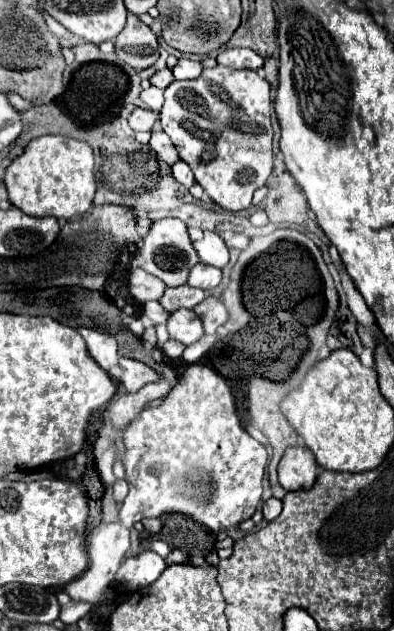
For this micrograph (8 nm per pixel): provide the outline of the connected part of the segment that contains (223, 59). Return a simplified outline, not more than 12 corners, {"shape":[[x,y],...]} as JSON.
{"shape":[[225,49],[217,63],[257,71],[263,59],[251,49]]}

